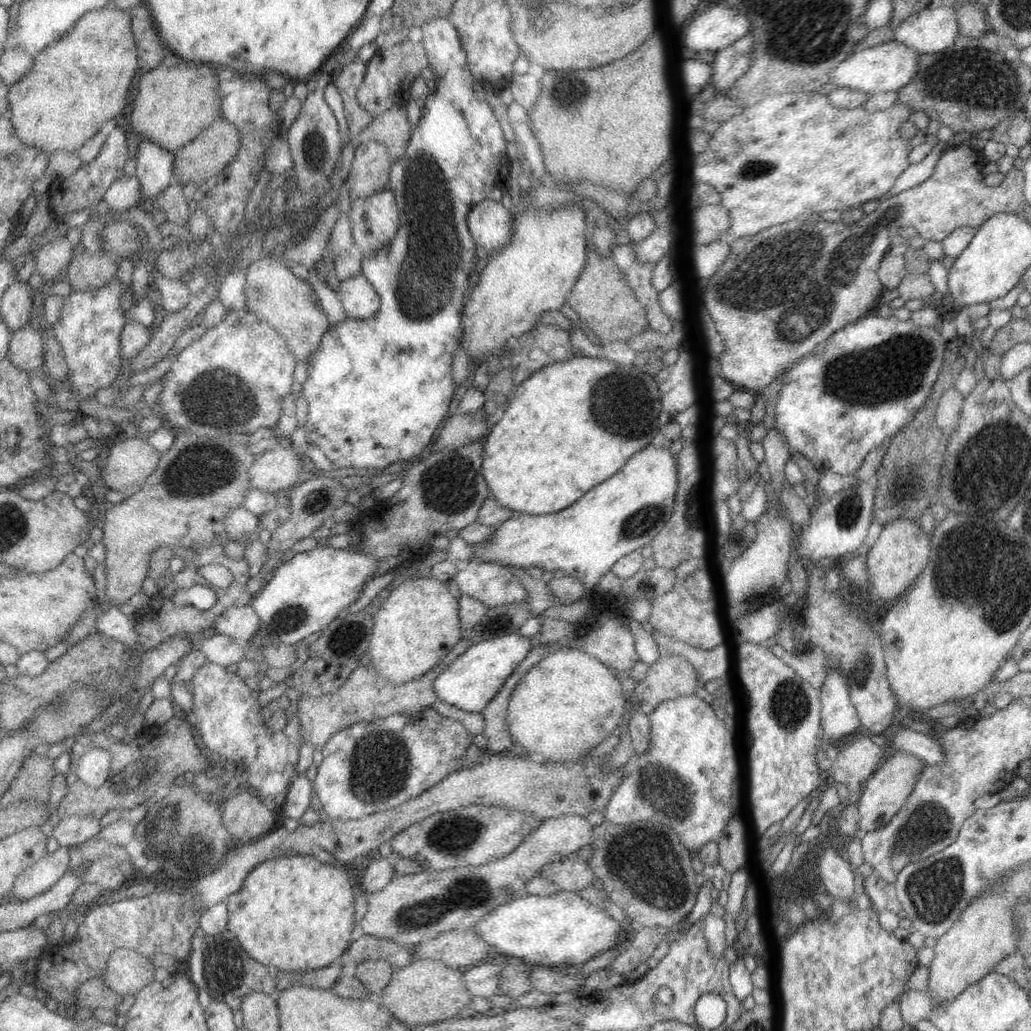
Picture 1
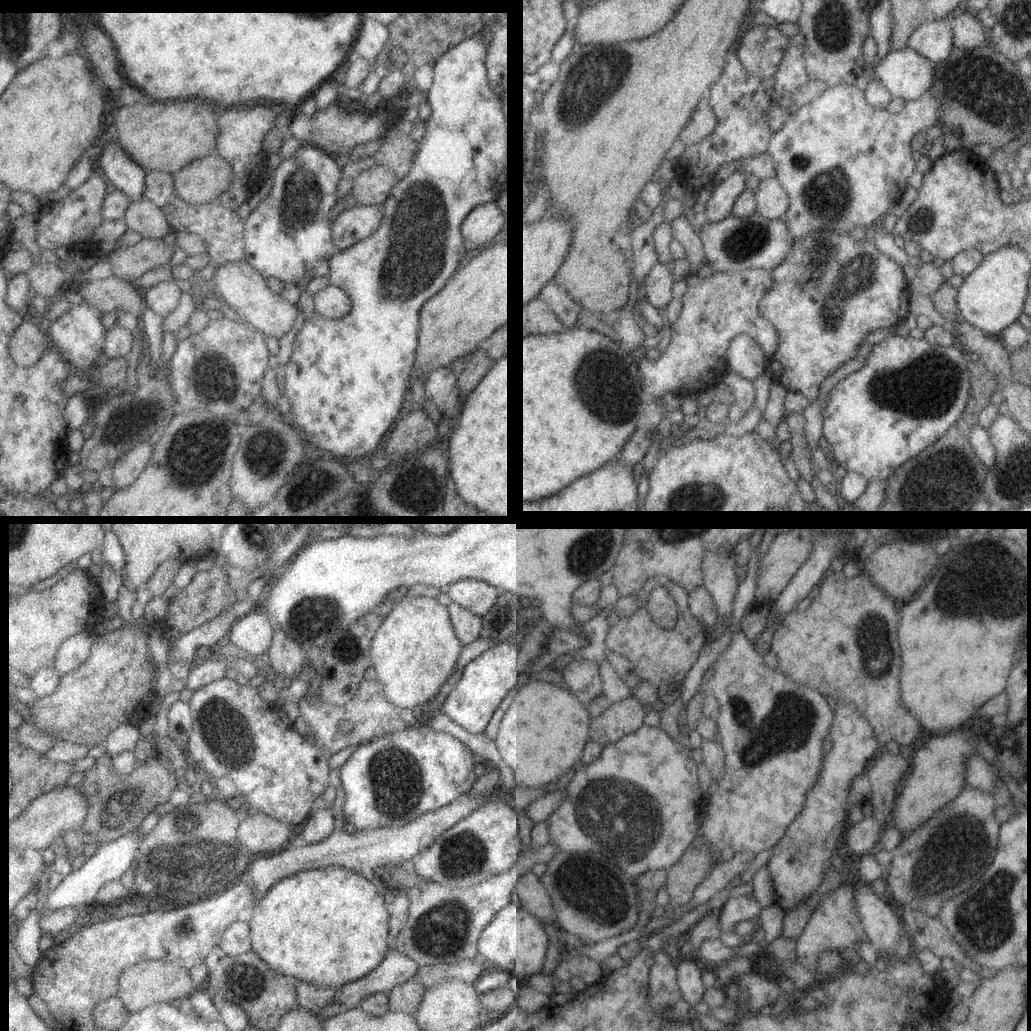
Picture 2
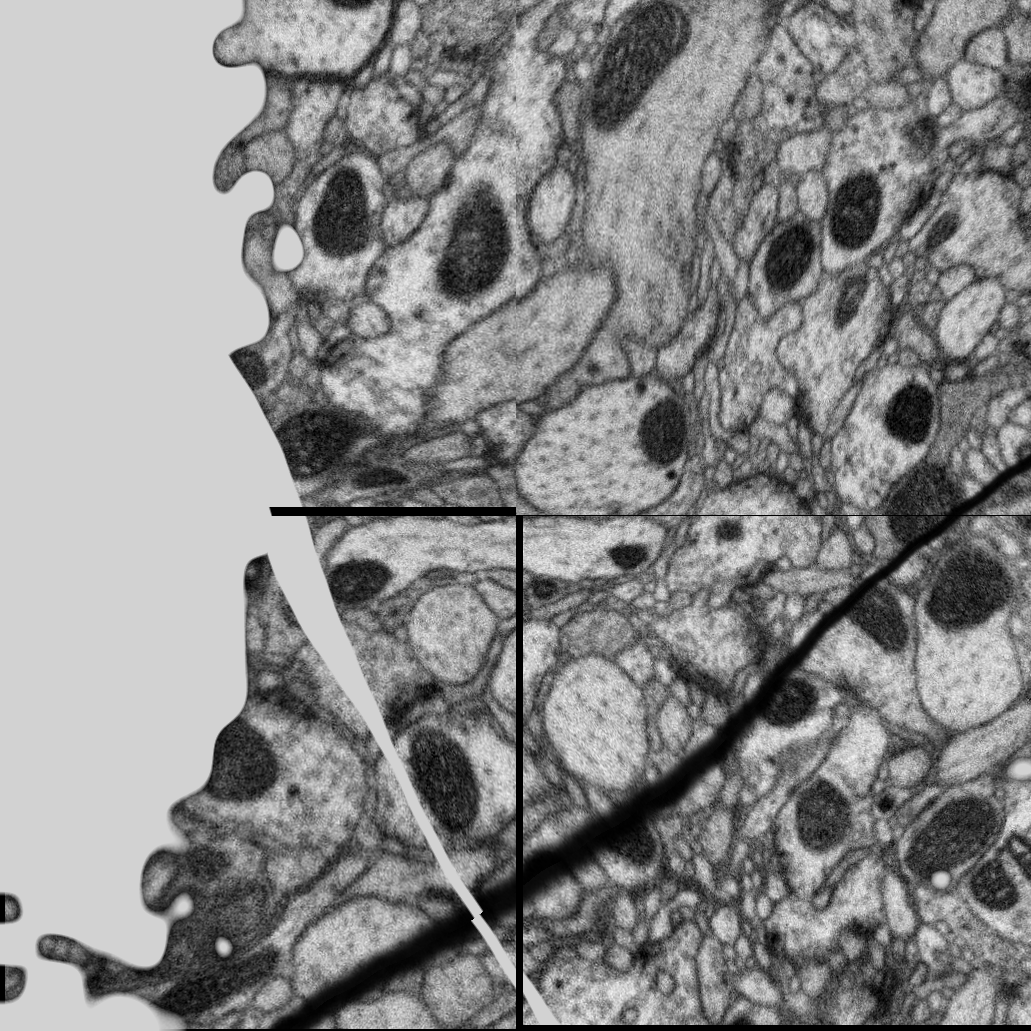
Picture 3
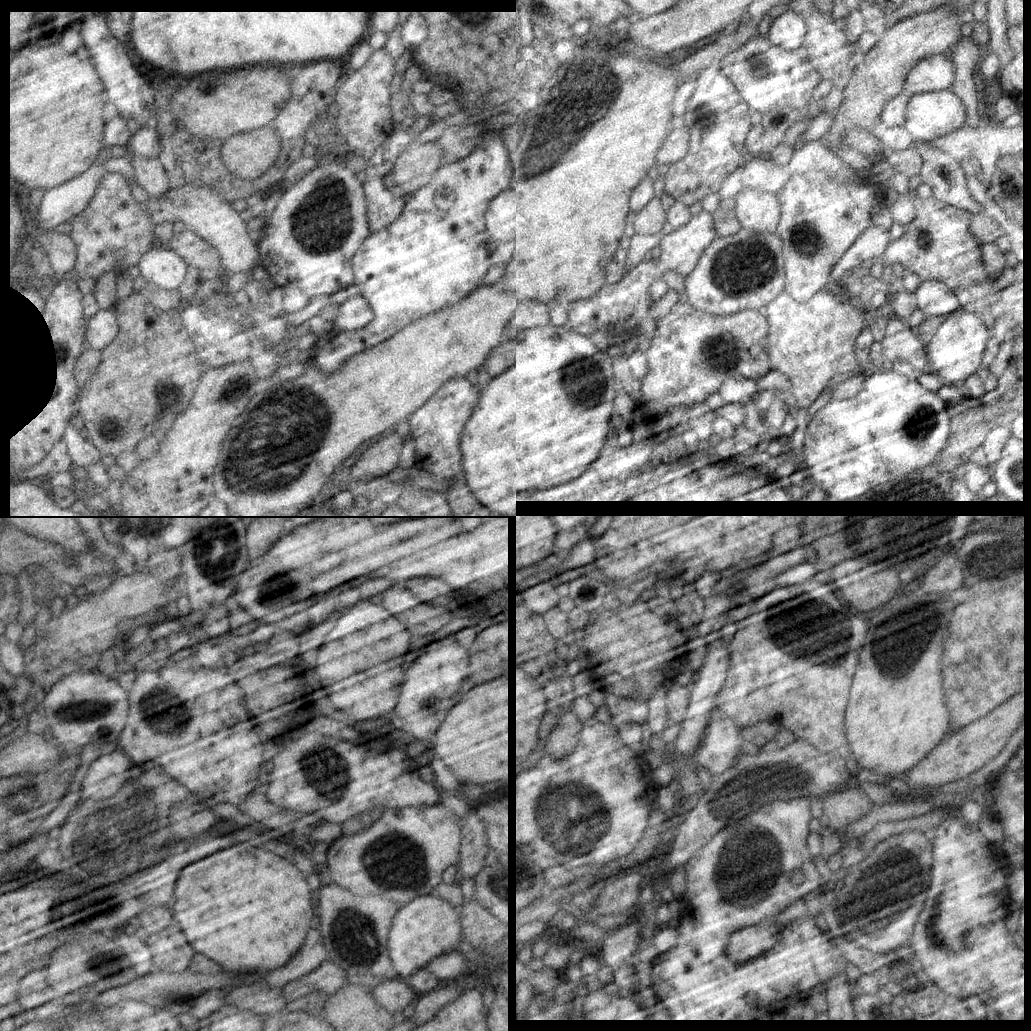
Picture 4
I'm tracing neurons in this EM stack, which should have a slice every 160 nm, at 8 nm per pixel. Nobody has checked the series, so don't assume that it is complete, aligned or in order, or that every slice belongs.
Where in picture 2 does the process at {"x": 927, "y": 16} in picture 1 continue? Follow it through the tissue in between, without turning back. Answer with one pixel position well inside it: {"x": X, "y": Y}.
{"x": 933, "y": 40}

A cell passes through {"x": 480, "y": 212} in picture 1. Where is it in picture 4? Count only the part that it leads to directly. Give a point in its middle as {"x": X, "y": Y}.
{"x": 505, "y": 214}

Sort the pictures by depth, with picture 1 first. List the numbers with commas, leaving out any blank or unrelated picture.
1, 2, 3, 4

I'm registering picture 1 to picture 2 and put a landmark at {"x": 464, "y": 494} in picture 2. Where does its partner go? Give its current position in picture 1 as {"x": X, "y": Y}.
{"x": 506, "y": 491}

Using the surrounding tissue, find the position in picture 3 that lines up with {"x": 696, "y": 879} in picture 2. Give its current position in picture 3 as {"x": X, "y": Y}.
{"x": 721, "y": 831}

